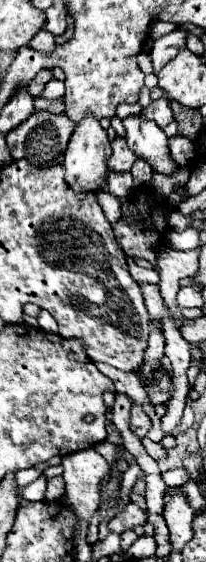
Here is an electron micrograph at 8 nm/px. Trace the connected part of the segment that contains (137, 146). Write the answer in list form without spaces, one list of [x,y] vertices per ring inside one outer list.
[[[142,114],[128,116],[122,120],[126,128],[126,142],[136,156],[142,156],[156,172],[172,174],[178,164],[170,158],[168,138],[154,120],[142,120]]]

